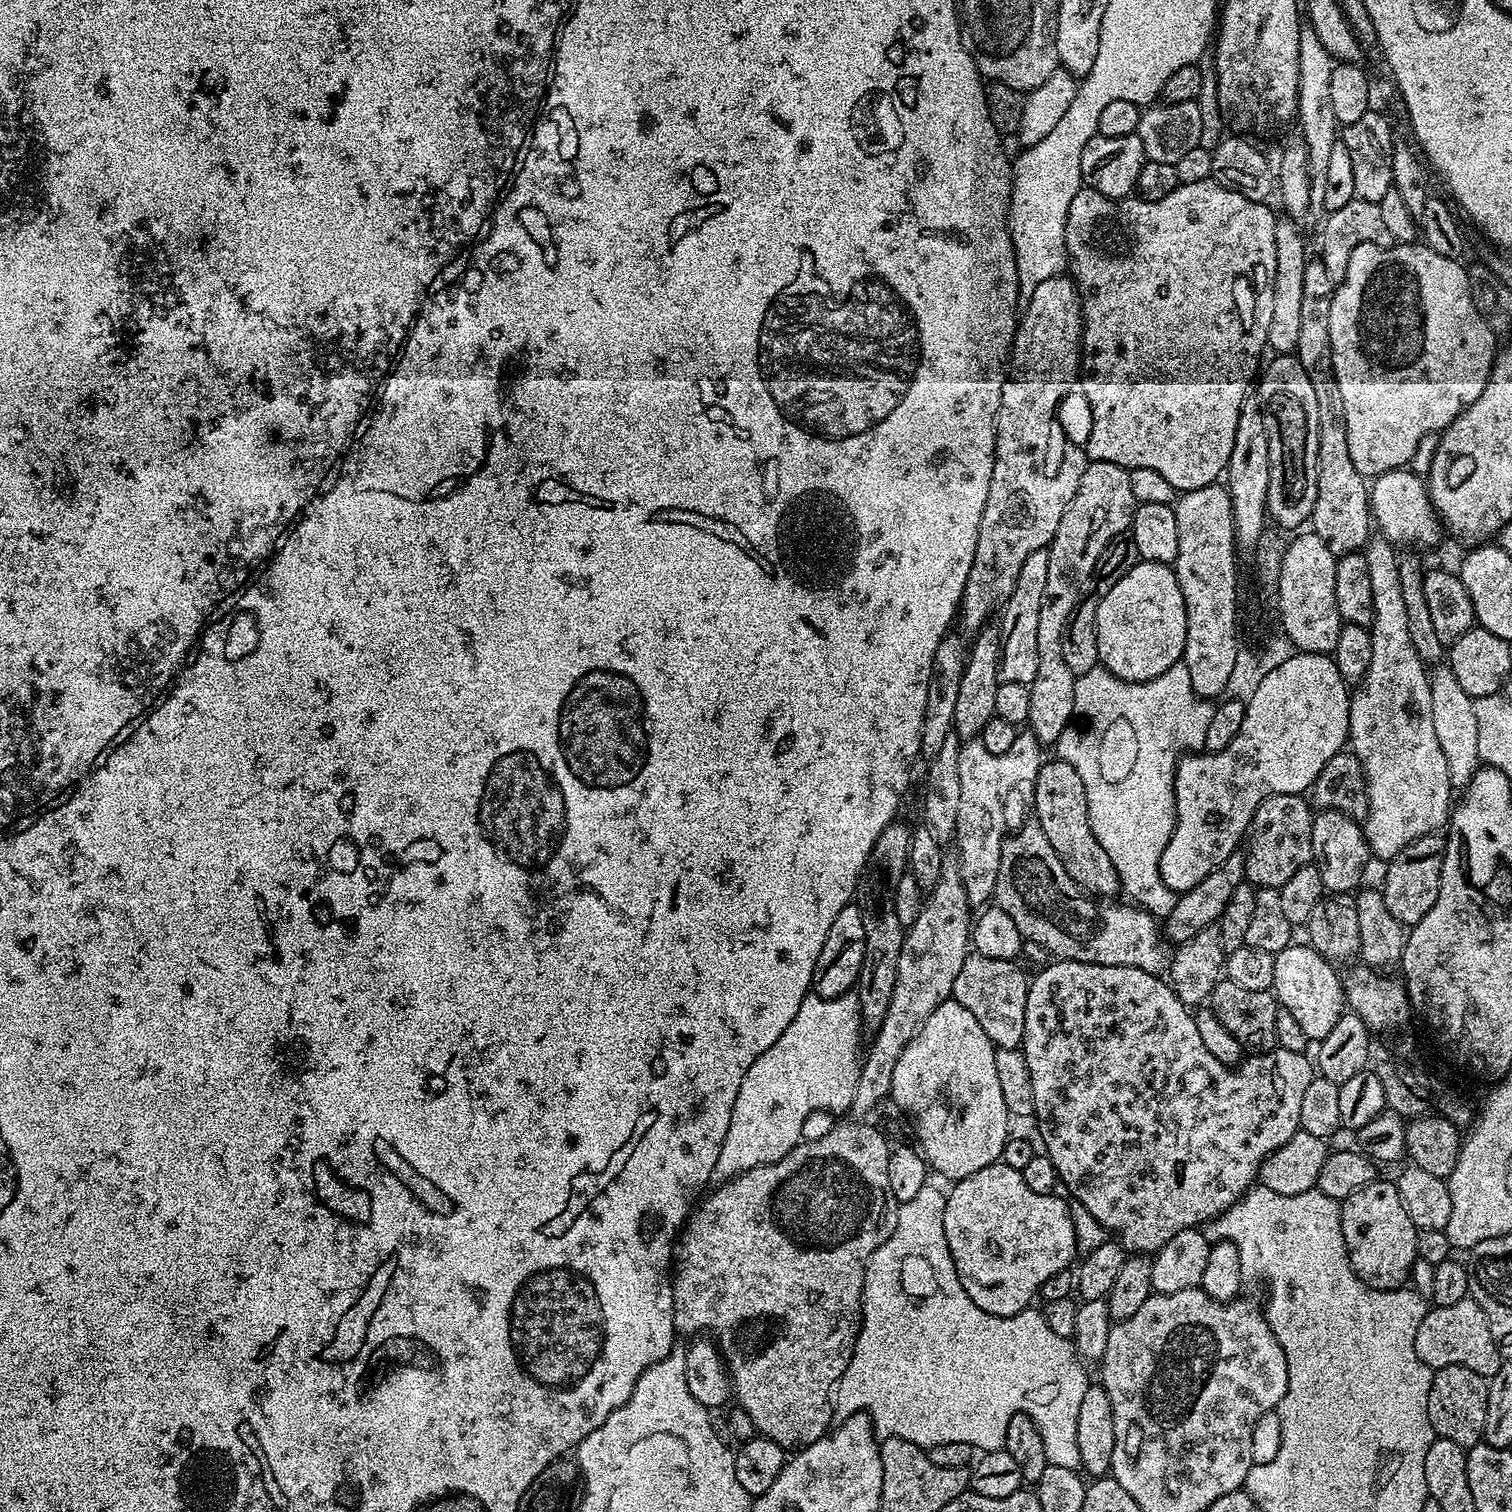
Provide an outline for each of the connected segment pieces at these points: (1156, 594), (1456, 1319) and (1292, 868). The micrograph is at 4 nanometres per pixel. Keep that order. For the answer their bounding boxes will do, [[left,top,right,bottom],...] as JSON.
[[1096,560,1186,684],[1414,1298,1502,1378],[1242,794,1313,889]]

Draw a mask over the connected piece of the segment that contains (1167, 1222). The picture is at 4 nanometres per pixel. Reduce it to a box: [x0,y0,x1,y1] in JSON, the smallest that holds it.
[1022,959,1314,1254]

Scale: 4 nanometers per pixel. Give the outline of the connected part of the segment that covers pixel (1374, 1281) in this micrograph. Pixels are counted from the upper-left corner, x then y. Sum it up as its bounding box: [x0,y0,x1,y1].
[1340,1178,1418,1293]

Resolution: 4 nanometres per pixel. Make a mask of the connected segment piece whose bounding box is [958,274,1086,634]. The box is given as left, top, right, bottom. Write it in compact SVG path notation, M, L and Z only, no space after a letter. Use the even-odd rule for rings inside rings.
M1061 274L1054 278L1046 278L1046 282L1038 282L1038 286L1034 286L1034 294L1026 297L1025 306L1018 316L1016 332L1012 336L1012 350L1008 357L1006 365L1006 375L1004 377L1004 385L1000 391L1000 405L998 406L998 414L996 415L996 452L994 453L994 474L990 474L990 494L986 494L986 510L982 510L982 522L978 526L978 546L974 550L974 562L970 566L970 578L966 578L966 586L964 593L960 599L958 609L958 624L961 624L969 634L975 634L989 623L992 607L999 605L1007 600L1010 590L1014 590L1014 582L1018 582L1018 574L1022 571L1022 562L1026 562L1026 558L1030 558L1030 554L1034 554L1034 550L1042 550L1052 543L1054 534L1058 530L1058 522L1062 522L1062 514L1066 514L1066 506L1070 506L1070 502L1074 498L1074 494L1080 485L1080 479L1084 473L1086 463L1086 452L1083 447L1080 448L1076 444L1068 441L1068 436L1064 433L1062 425L1056 421L1056 411L1060 408L1060 403L1064 400L1064 395L1072 388L1072 383L1077 383L1078 373L1080 372L1080 335L1084 329L1084 319L1080 316L1080 295L1076 289L1076 284L1072 277L1067 274Z

